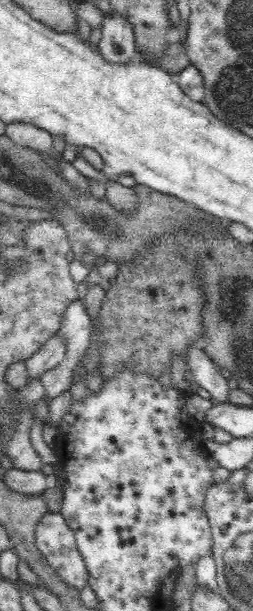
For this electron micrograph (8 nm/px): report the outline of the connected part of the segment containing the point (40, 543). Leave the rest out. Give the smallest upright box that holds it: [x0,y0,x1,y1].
[35,512,88,592]

